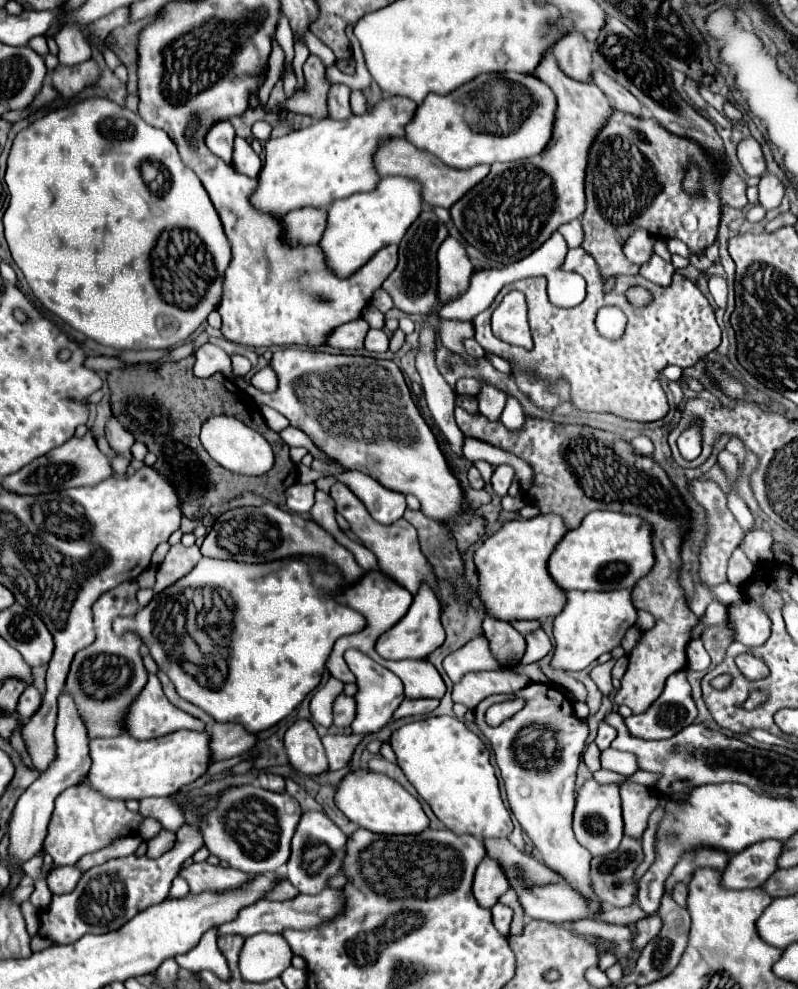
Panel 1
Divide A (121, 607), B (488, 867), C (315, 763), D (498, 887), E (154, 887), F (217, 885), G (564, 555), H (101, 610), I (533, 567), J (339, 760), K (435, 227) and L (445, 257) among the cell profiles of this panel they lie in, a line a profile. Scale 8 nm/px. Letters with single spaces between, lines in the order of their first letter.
A H
B D
C
E
F
G
I
J
K
L

